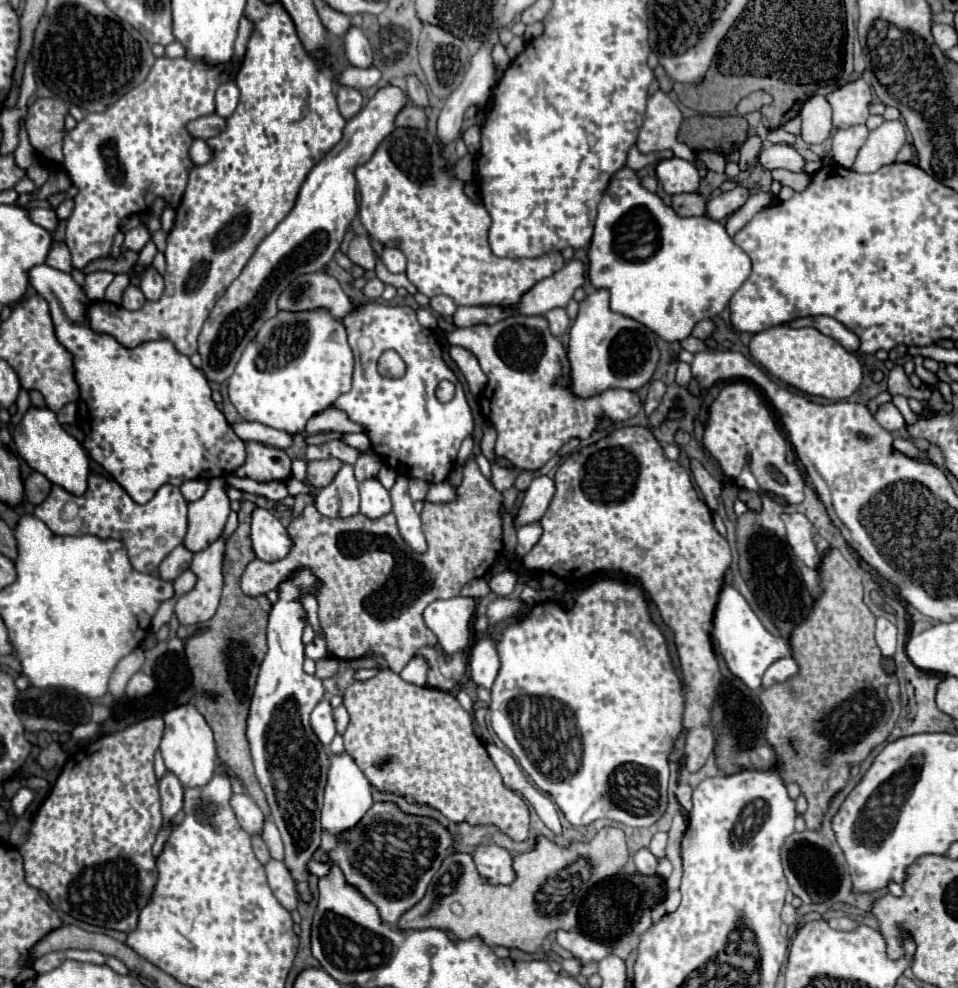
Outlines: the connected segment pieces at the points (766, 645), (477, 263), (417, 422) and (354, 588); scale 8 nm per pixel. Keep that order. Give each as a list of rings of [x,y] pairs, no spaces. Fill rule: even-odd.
[[[726,584],[720,592],[720,600],[718,600],[716,614],[714,614],[712,634],[718,640],[720,654],[724,656],[730,672],[734,676],[738,676],[752,690],[760,688],[762,676],[770,664],[774,664],[780,658],[792,656],[790,640],[782,638],[780,634],[768,632],[748,602],[744,600],[744,596],[732,584]]]
[[[396,128],[374,152],[374,156],[356,168],[357,189],[360,194],[359,217],[368,230],[370,238],[400,248],[408,260],[406,276],[418,288],[418,292],[434,298],[438,294],[450,296],[458,306],[462,304],[506,304],[512,306],[520,300],[520,296],[530,290],[542,278],[552,276],[564,266],[564,258],[560,264],[560,252],[548,252],[540,258],[496,258],[490,252],[486,232],[490,228],[490,218],[484,206],[474,204],[462,192],[462,182],[454,178],[448,170],[446,158],[440,154],[440,146],[436,138],[426,130],[412,128]]]
[[[352,300],[352,312],[342,318],[342,324],[354,350],[354,376],[352,390],[338,396],[332,408],[346,412],[352,422],[360,424],[372,442],[372,450],[380,458],[384,456],[392,468],[396,458],[396,468],[404,476],[430,484],[442,482],[452,470],[458,448],[472,432],[474,422],[462,384],[446,366],[434,334],[418,324],[416,310],[410,306],[386,306],[380,302]],[[362,340],[368,340],[368,344]],[[386,350],[396,350],[406,362],[406,374],[402,378],[380,376],[378,358]],[[440,380],[450,380],[456,386],[456,396],[446,404],[434,396]]]
[[[470,458],[464,466],[464,478],[458,488],[458,498],[444,504],[424,502],[422,510],[422,532],[428,542],[428,550],[424,554],[416,554],[410,546],[400,538],[398,528],[394,524],[394,514],[386,514],[384,518],[370,520],[362,514],[352,518],[324,518],[318,514],[316,506],[306,506],[304,514],[290,522],[288,536],[292,540],[292,548],[286,558],[278,562],[252,560],[242,574],[242,590],[248,596],[260,596],[270,590],[276,590],[278,584],[288,578],[294,568],[308,566],[322,580],[322,588],[318,592],[318,620],[322,626],[322,634],[326,640],[326,648],[330,656],[338,660],[356,660],[368,654],[380,654],[392,672],[402,672],[408,660],[422,646],[432,646],[442,658],[450,660],[450,656],[440,648],[434,632],[424,626],[422,612],[424,608],[438,598],[454,598],[460,594],[462,586],[472,578],[484,576],[498,554],[502,552],[502,520],[498,516],[502,504],[502,494],[484,478],[478,470],[474,458]]]

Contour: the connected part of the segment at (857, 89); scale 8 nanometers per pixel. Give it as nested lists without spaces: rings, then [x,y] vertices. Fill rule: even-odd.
[[[866,76],[848,82],[826,96],[828,104],[834,110],[834,126],[848,128],[856,124],[866,124],[868,120],[868,106],[872,100],[870,84]]]

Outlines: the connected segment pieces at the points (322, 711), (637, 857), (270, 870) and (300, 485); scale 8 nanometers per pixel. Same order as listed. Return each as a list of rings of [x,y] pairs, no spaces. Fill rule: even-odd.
[[[322,700],[316,710],[312,712],[312,730],[316,732],[316,736],[320,738],[320,742],[324,746],[328,746],[332,742],[332,738],[336,736],[336,724],[334,724],[334,716],[332,716],[332,706],[328,700]]]
[[[642,848],[642,850],[638,850],[634,854],[634,864],[636,864],[640,874],[648,874],[650,876],[650,874],[656,874],[658,860],[656,860],[656,856],[648,848]]]
[[[270,860],[266,866],[266,876],[268,876],[268,884],[274,892],[274,896],[278,898],[278,902],[286,908],[286,910],[296,910],[298,908],[298,894],[296,894],[296,882],[292,878],[292,872],[288,870],[288,866],[284,862],[278,860]]]
[[[294,477],[289,478],[284,484],[288,493],[292,496],[296,496],[300,493],[310,494],[310,488],[305,483],[295,479]]]

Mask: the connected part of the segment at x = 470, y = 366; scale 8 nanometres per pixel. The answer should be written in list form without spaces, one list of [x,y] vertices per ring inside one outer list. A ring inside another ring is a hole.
[[[452,346],[450,356],[458,364],[460,372],[464,374],[464,378],[466,378],[466,382],[470,386],[470,392],[478,394],[486,384],[486,374],[482,372],[476,356],[472,352],[468,352],[466,348],[460,348],[460,346]]]

